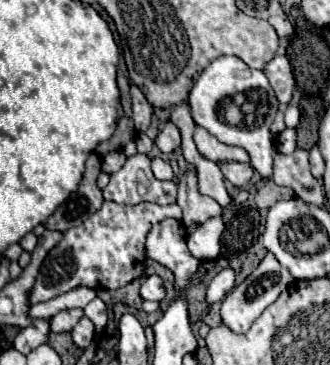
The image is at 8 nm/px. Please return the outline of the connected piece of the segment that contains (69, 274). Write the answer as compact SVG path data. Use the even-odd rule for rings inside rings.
M104 201L104 205L90 215L82 225L64 233L62 241L48 253L44 259L40 273L36 277L30 303L40 303L54 299L74 287L92 287L92 289L118 289L138 279L144 273L144 239L152 227L166 217L182 219L182 211L176 203L172 205L156 205L156 203L140 203L140 205L118 205L114 201Z

